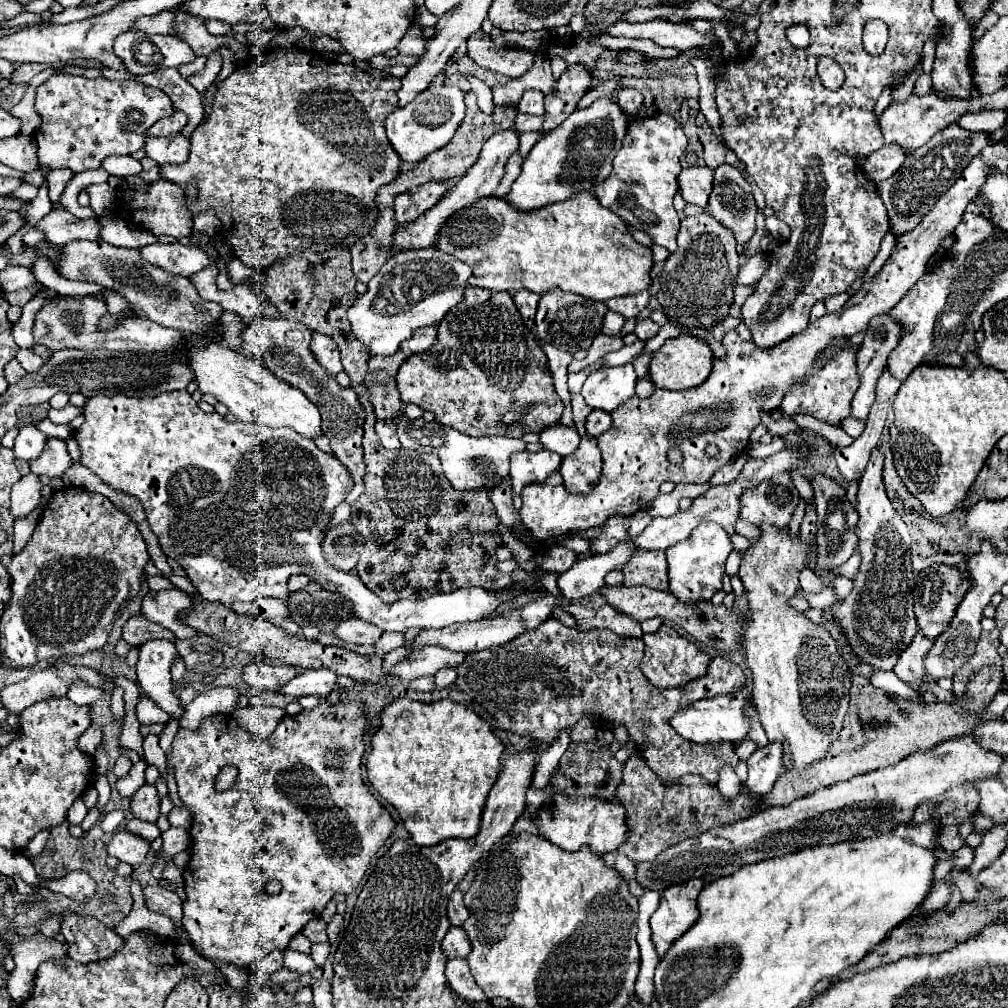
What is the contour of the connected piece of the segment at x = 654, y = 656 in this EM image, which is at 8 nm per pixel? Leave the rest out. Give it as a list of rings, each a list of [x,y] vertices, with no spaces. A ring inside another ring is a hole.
[[[662,624],[654,634],[644,634],[642,642],[646,648],[644,648],[644,658],[640,662],[640,668],[642,668],[644,676],[658,688],[684,686],[690,680],[704,676],[708,670],[710,656],[704,650],[700,650],[694,642],[680,636],[672,626]]]

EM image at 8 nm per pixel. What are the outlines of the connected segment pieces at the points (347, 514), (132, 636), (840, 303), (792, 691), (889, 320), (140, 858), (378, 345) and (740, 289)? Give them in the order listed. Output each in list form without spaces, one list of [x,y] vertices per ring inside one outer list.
[[[343,502],[339,504],[334,510],[334,514],[332,515],[332,518],[330,519],[330,522],[328,523],[328,526],[326,527],[326,530],[324,530],[324,535],[326,532],[338,524],[347,522],[351,519],[351,507],[346,503]]]
[[[142,614],[132,616],[124,626],[122,626],[122,638],[130,644],[130,646],[138,646],[144,644],[148,640],[156,640],[156,638],[166,638],[174,642],[174,634],[158,624],[148,622]]]
[[[836,294],[836,296],[828,296],[826,300],[824,300],[824,304],[826,304],[826,308],[828,308],[828,312],[830,314],[834,314],[834,312],[840,312],[842,308],[844,308],[844,304],[848,302],[848,298],[850,298],[850,294]]]
[[[758,528],[760,536],[750,542],[738,570],[748,600],[742,646],[752,672],[752,704],[768,740],[784,744],[784,766],[804,770],[824,758],[828,746],[842,730],[852,686],[850,670],[838,652],[836,640],[802,612],[790,610],[790,598],[800,590],[800,572],[804,568],[816,572],[816,542],[804,542],[800,534],[792,538],[790,528]]]
[[[878,314],[868,324],[862,350],[858,352],[860,388],[852,400],[854,418],[868,418],[870,406],[876,400],[876,378],[880,378],[880,370],[886,370],[886,358],[900,344],[902,332],[904,328],[890,314]]]
[[[116,832],[108,844],[108,854],[116,856],[120,862],[126,862],[130,866],[140,866],[146,858],[146,852],[150,850],[150,842],[132,834],[132,832]]]
[[[434,248],[392,254],[380,272],[368,282],[366,294],[360,294],[352,308],[348,308],[354,336],[370,354],[392,356],[416,328],[440,324],[448,310],[462,300],[468,276],[472,276],[468,264],[458,262],[444,252],[434,252]]]
[[[738,284],[736,290],[734,290],[734,306],[732,306],[732,316],[736,318],[740,314],[740,308],[744,304],[744,300],[752,294],[754,286],[744,286],[744,284]]]

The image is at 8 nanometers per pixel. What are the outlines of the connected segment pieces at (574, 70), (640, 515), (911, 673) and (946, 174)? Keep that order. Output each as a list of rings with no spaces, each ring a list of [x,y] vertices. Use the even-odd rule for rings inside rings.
[[[582,64],[566,68],[560,80],[554,86],[554,92],[546,94],[546,114],[542,124],[542,134],[548,134],[560,126],[576,108],[580,98],[590,88],[590,74]]]
[[[640,510],[640,512],[632,514],[632,516],[630,516],[628,534],[630,534],[632,538],[634,538],[634,536],[638,536],[638,534],[642,534],[642,530],[650,524],[650,520],[652,520],[652,516],[650,516],[646,510]]]
[[[920,632],[916,634],[916,638],[912,640],[912,644],[908,646],[908,650],[902,652],[898,664],[894,666],[894,674],[906,682],[914,692],[920,692],[922,682],[926,678],[926,668],[924,668],[924,658],[928,654],[928,650],[932,648],[932,640],[924,638]]]
[[[958,122],[948,124],[936,136],[932,136],[920,150],[906,156],[900,170],[892,174],[892,178],[884,180],[878,186],[878,194],[888,210],[888,222],[892,234],[898,238],[910,230],[914,230],[920,220],[930,212],[930,208],[938,202],[940,194],[944,194],[956,178],[960,178],[962,170],[970,164],[970,160],[980,154],[984,146],[992,144],[988,134],[984,132],[968,132],[958,126]]]

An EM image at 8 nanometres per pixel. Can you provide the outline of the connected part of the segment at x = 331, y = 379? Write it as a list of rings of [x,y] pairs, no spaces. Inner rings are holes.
[[[262,318],[246,326],[246,330],[242,332],[242,340],[244,340],[246,354],[264,358],[266,368],[276,378],[302,390],[308,396],[308,400],[316,404],[316,408],[322,414],[322,432],[330,436],[330,446],[334,448],[336,458],[348,468],[354,482],[360,484],[364,478],[362,448],[364,408],[360,406],[360,400],[356,398],[356,392],[352,388],[340,386],[336,376],[326,374],[326,370],[316,362],[310,350],[312,332],[300,322],[292,322],[284,318]]]

